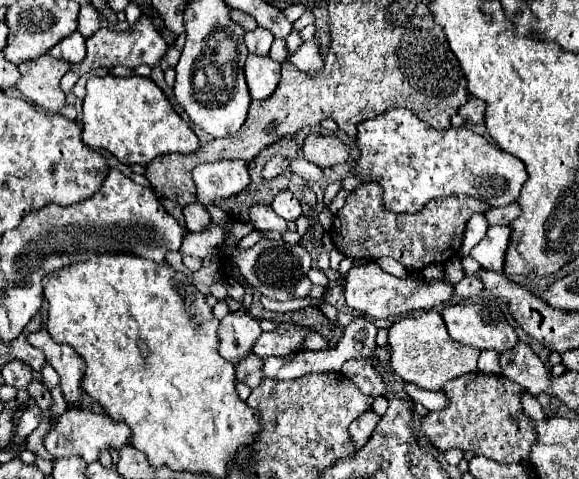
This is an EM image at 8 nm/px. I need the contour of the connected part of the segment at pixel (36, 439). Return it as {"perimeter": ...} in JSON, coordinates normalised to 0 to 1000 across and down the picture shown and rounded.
{"perimeter":[[[71,877],[71,885],[47,910],[47,939],[54,939],[57,948],[74,958],[90,962],[93,954],[79,942],[74,927],[81,906],[85,906],[85,885],[81,885],[81,877]]]}

